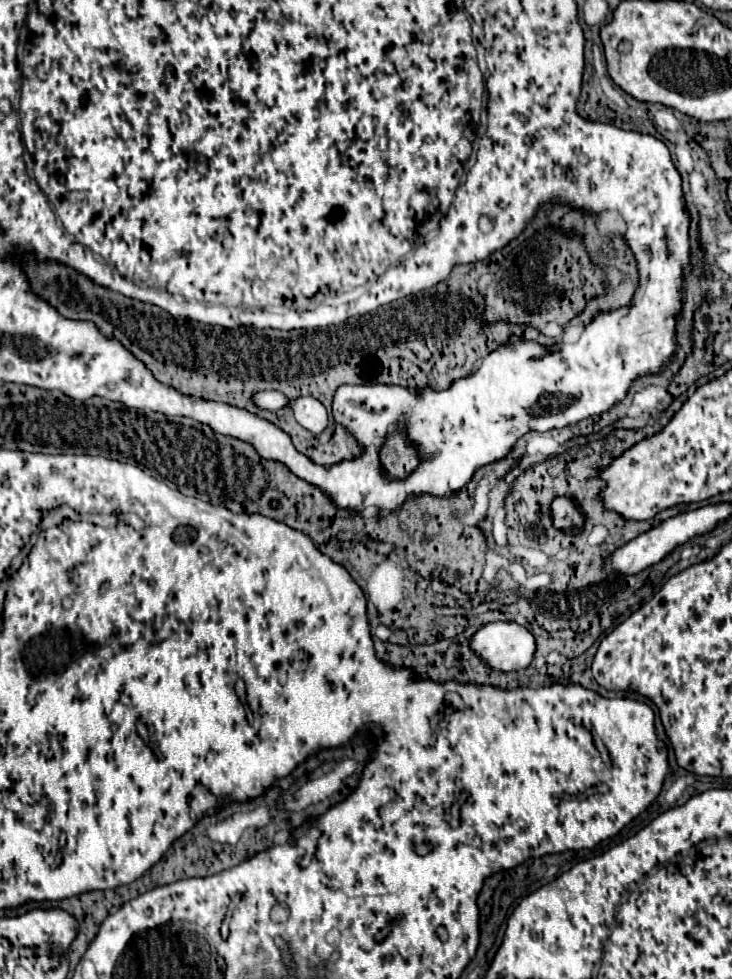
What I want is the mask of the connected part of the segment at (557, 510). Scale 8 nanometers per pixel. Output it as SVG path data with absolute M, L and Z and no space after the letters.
M555 498L555 502L551 504L551 512L553 512L553 524L559 530L579 532L579 528L583 526L581 512L577 510L575 502L571 502L567 498Z

